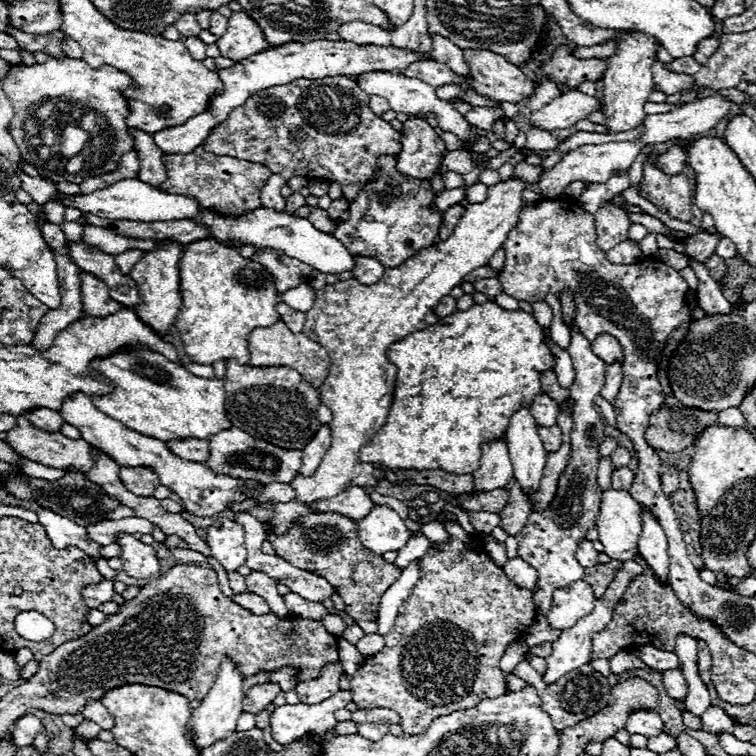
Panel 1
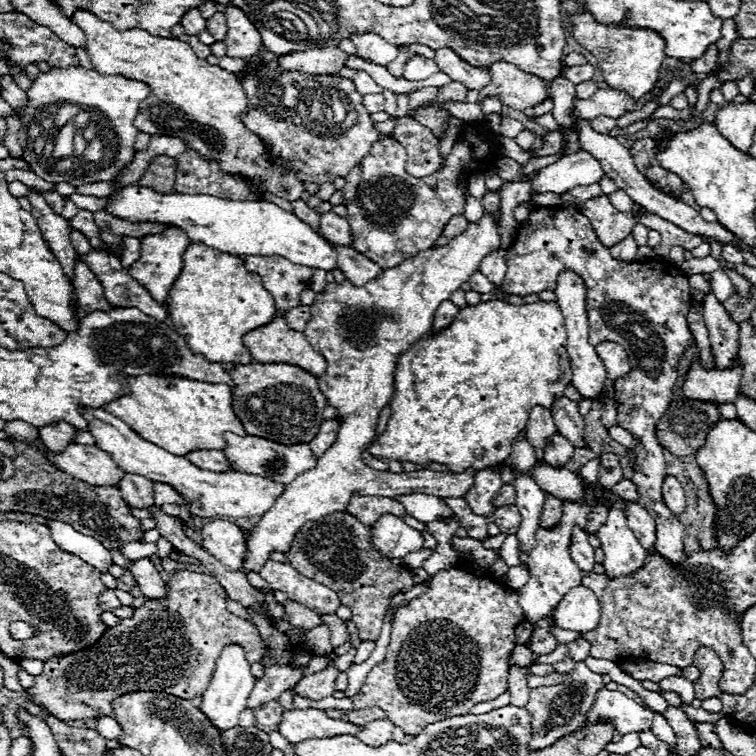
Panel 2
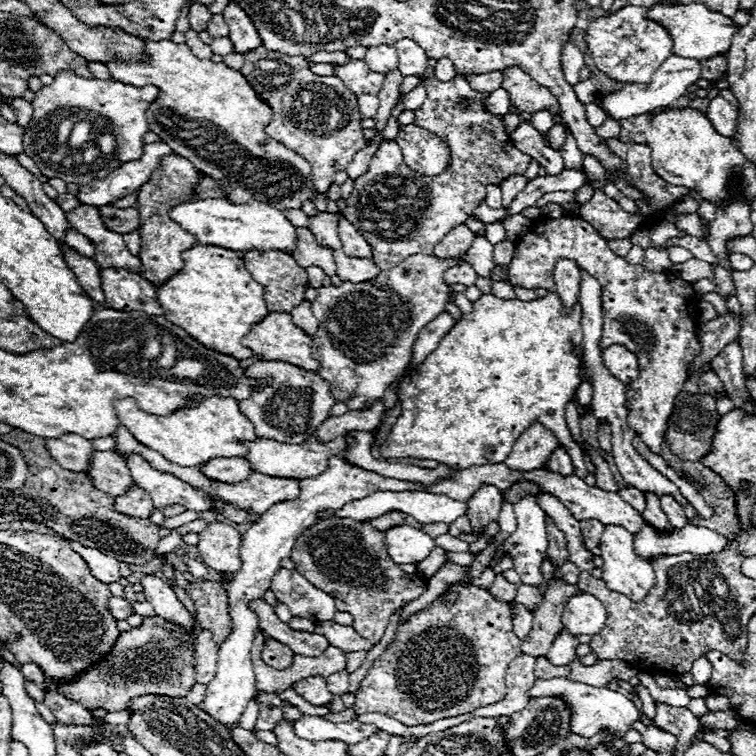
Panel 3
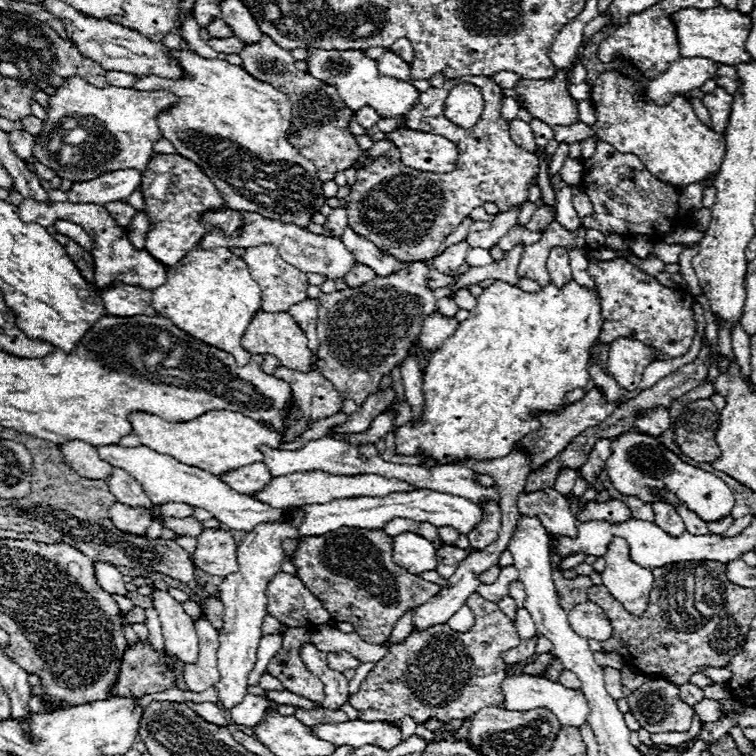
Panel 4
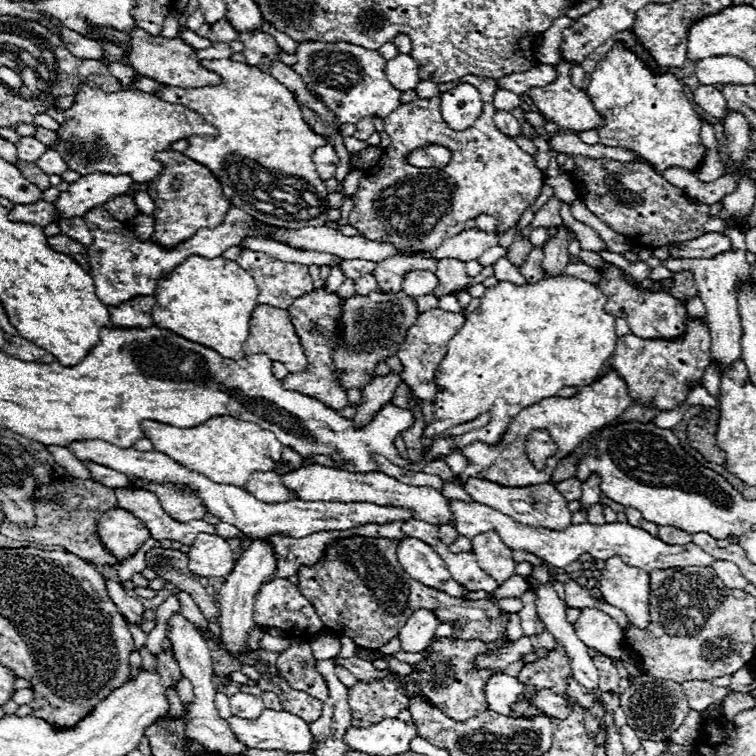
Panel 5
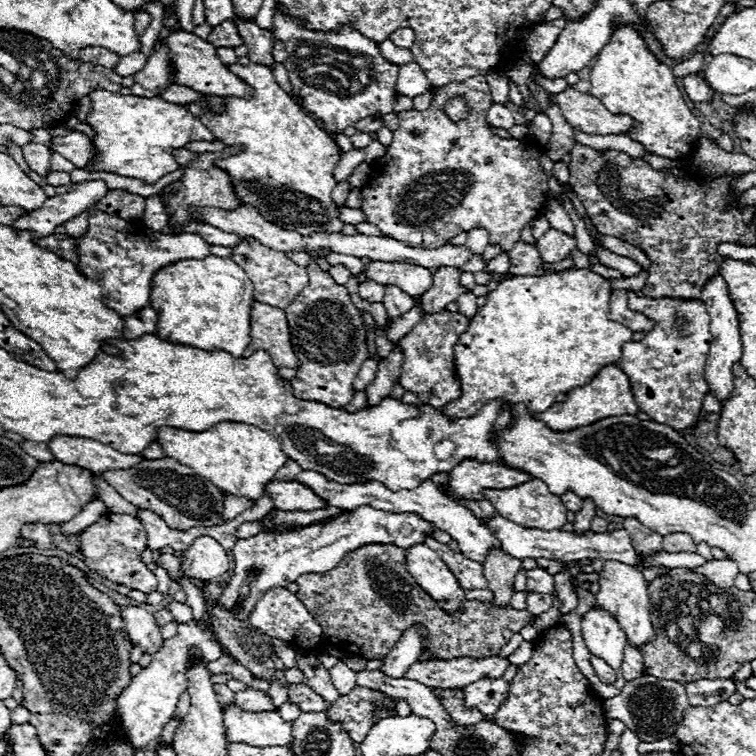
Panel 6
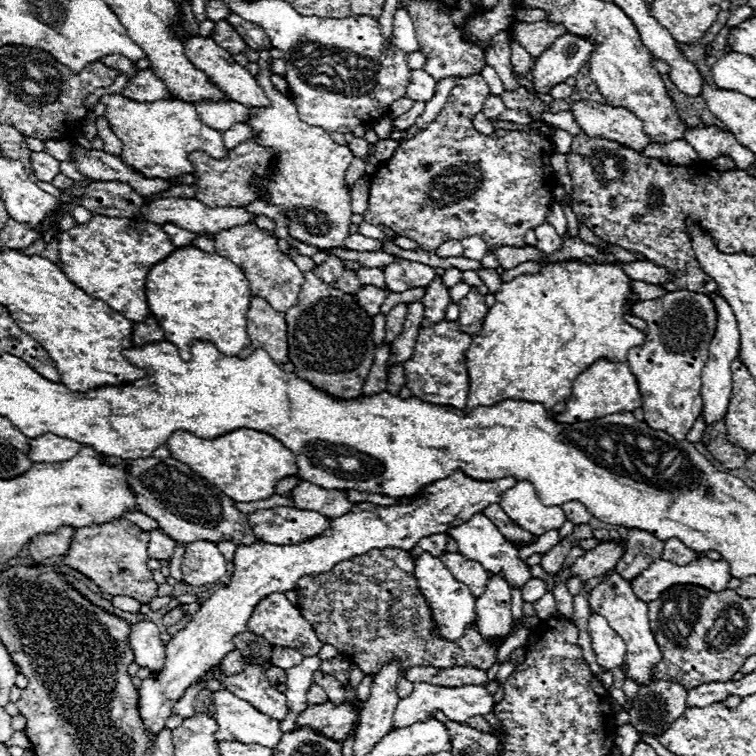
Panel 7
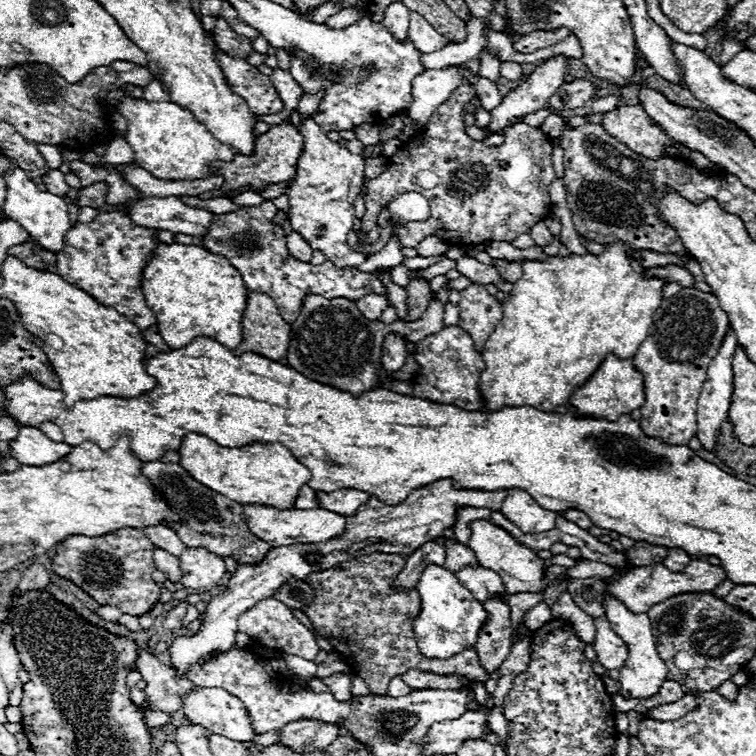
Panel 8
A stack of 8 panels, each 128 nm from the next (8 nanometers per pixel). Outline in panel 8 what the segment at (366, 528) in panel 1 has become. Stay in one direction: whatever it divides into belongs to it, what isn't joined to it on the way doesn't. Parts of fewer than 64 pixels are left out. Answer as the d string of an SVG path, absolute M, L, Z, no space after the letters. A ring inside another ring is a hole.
M436 564L426 566L418 580L418 592L422 600L422 612L414 624L414 636L424 656L446 658L454 652L462 652L462 648L468 648L470 644L476 644L478 630L486 622L486 610L482 608L482 602L478 602L458 582L454 572Z

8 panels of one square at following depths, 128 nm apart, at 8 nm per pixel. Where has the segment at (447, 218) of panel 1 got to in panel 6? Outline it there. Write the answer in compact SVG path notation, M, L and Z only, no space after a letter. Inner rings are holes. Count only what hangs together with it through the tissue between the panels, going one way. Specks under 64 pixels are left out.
M502 252L502 254L498 254L496 258L492 258L490 262L488 262L488 266L484 268L488 274L504 274L504 272L508 272L508 254L506 252ZM456 266L438 268L430 292L424 292L420 298L424 312L440 312L448 302L456 302L460 294L468 292L464 286L460 286L460 274Z

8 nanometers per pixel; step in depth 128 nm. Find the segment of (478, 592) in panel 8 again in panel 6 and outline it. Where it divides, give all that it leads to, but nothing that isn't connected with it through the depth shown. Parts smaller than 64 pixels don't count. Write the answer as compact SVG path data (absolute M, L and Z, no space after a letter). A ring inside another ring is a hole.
M428 534L424 538L424 544L434 548L434 552L438 552L438 556L442 556L442 560L446 560L446 566L454 572L458 584L462 584L464 590L484 590L484 588L488 588L488 580L482 574L480 562L470 560L470 558L462 556L460 552L452 552L448 548L448 544L440 544L438 540L434 540L432 534Z

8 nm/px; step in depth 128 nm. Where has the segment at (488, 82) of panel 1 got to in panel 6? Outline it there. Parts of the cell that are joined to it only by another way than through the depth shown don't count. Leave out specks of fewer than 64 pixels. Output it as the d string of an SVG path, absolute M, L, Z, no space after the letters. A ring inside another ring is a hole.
M568 86L558 94L548 94L548 100L562 110L564 120L574 130L580 130L580 132L586 132L586 134L622 134L622 132L628 132L628 128L632 124L630 116L626 116L626 114L616 116L616 114L608 112L602 106L602 102L598 102L598 98L594 98L590 94L584 94L584 92L578 92L574 86Z

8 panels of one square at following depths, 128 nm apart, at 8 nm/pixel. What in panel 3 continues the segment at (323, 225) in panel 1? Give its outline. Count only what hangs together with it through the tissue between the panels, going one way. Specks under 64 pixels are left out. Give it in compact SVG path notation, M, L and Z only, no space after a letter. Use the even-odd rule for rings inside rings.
M346 218L338 220L338 236L340 236L342 248L344 248L344 252L348 256L366 256L366 258L372 258L372 248L366 244L362 234Z

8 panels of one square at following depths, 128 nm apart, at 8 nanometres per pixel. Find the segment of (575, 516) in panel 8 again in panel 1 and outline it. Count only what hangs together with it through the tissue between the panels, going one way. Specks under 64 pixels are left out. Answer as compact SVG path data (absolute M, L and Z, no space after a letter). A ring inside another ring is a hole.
M538 426L538 436L540 436L546 452L556 452L562 444L562 432L558 426L550 426L550 428Z

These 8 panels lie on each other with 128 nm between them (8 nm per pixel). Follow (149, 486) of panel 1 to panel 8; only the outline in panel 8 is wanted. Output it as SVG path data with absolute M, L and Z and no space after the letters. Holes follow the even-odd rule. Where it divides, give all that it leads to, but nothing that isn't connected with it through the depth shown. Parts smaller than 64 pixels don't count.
M120 528L104 536L68 536L52 556L52 570L82 586L98 604L116 604L124 614L140 616L148 612L160 596L160 586L152 580L154 544L140 528Z

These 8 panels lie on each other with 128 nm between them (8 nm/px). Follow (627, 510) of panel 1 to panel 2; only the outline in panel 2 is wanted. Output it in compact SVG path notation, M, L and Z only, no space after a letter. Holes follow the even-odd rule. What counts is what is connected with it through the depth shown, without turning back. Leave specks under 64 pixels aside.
M616 502L606 522L598 528L598 540L604 550L604 570L608 576L624 576L644 564L646 550L638 544L626 520L626 502Z

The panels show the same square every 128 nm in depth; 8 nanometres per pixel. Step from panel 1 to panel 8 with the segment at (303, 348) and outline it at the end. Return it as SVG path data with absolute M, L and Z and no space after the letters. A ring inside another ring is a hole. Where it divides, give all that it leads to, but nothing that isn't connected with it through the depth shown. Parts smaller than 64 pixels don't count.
M248 292L248 304L242 316L242 344L234 354L258 352L270 360L282 360L288 350L290 324L286 324L266 294Z

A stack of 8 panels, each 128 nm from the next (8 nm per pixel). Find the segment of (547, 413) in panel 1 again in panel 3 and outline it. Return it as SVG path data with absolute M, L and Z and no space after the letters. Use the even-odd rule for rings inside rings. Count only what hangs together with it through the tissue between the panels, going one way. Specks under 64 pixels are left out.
M538 420L530 424L530 428L526 428L526 432L522 432L522 436L516 440L510 456L506 458L506 466L508 468L516 468L516 470L534 470L534 468L542 468L550 456L550 452L558 446L558 438L554 436L554 432L550 432L548 428L544 428Z

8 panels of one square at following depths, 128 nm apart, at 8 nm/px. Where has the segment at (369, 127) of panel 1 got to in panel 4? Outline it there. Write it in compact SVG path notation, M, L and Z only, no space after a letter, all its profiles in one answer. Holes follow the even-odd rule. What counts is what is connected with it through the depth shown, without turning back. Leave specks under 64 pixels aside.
M264 36L258 44L248 44L242 48L240 58L244 60L242 68L250 72L256 80L274 84L274 88L280 88L292 104L292 122L296 128L296 136L290 136L290 144L300 150L302 156L314 162L322 182L332 180L336 172L342 172L354 164L354 160L362 154L362 148L356 142L356 136L350 132L350 122L354 118L354 112L346 108L342 102L338 88L332 84L326 84L308 72L302 72L294 66L294 58L288 50L278 48L268 36Z

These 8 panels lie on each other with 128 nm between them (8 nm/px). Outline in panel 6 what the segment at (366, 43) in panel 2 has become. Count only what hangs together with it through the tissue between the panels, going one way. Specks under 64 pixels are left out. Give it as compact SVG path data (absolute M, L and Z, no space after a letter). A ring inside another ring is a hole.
M408 62L408 64L400 64L398 66L398 80L396 80L396 92L402 96L418 96L426 90L430 90L430 82L426 80L426 74L422 72L422 68L416 62Z

